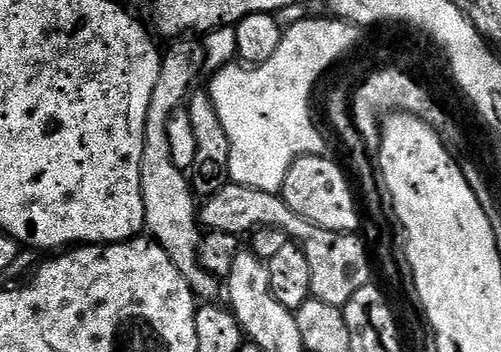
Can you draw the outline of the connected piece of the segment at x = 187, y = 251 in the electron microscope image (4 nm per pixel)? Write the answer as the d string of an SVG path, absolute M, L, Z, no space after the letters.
M180 38L167 49L163 49L160 57L160 69L158 70L158 86L154 86L154 94L150 94L150 110L146 110L146 130L144 131L144 149L142 150L142 166L140 167L140 177L142 178L142 202L144 203L144 227L147 235L170 254L174 266L186 278L186 282L191 286L192 292L204 302L212 302L217 299L216 295L221 295L222 284L215 276L202 270L198 262L198 246L202 235L201 225L198 223L198 200L193 193L189 177L185 169L174 166L174 158L170 158L170 141L166 135L166 122L174 110L178 110L189 99L192 79L198 73L197 61L192 61L192 48L187 44L187 39Z

